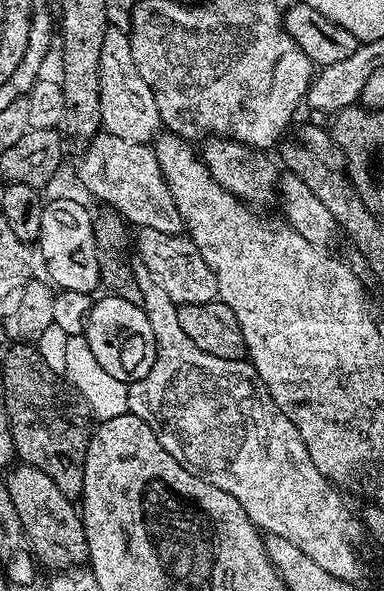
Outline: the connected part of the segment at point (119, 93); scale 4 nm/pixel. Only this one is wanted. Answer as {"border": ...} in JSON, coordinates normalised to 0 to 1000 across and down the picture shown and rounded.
{"border":[[[279,46],[260,76],[260,200],[268,223],[333,242],[388,245],[424,215],[406,166],[365,118],[354,118],[336,59],[313,47]]]}

